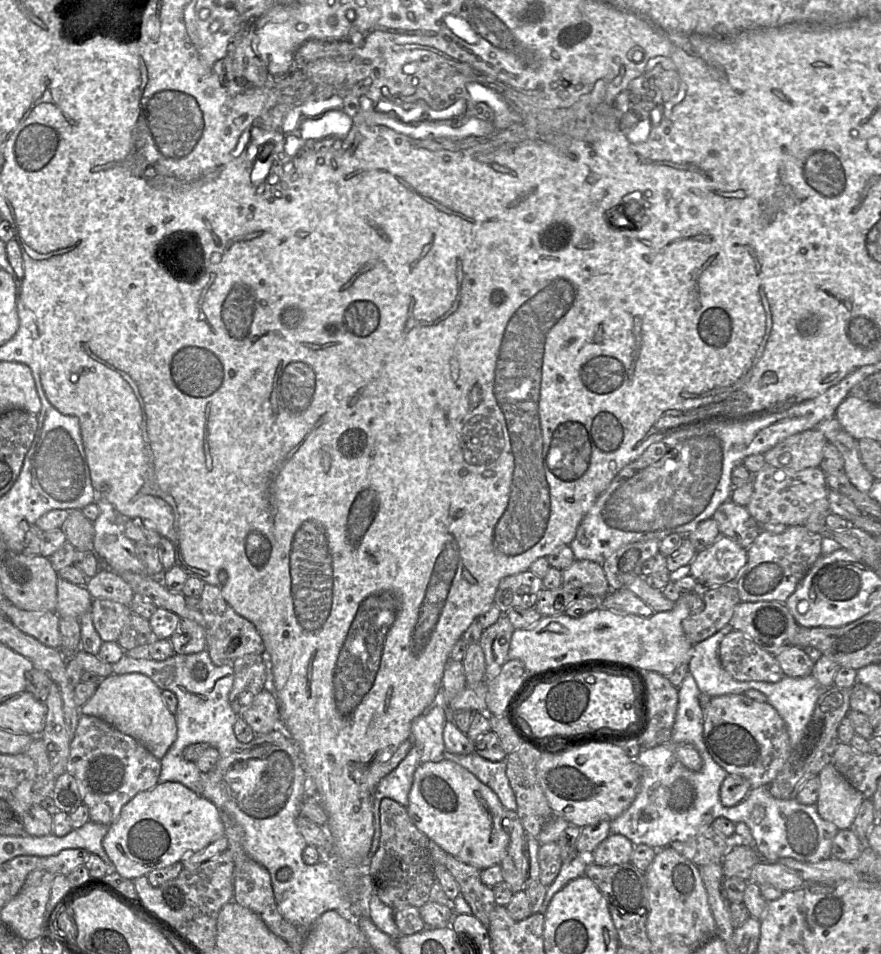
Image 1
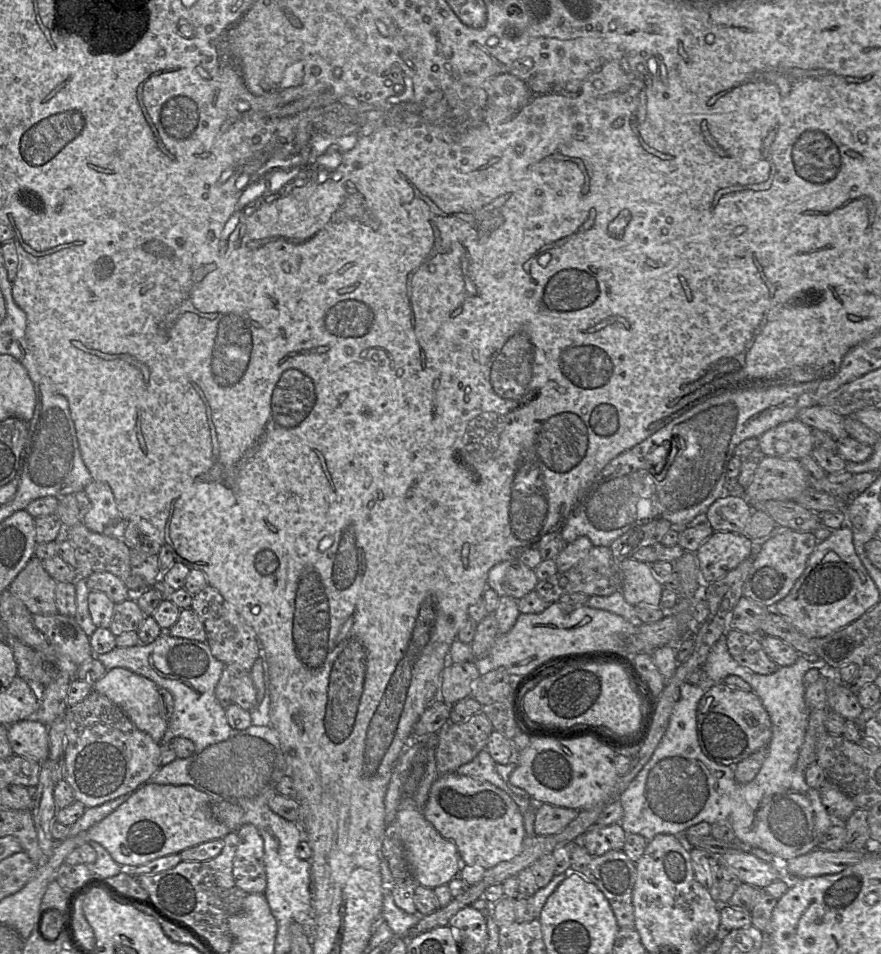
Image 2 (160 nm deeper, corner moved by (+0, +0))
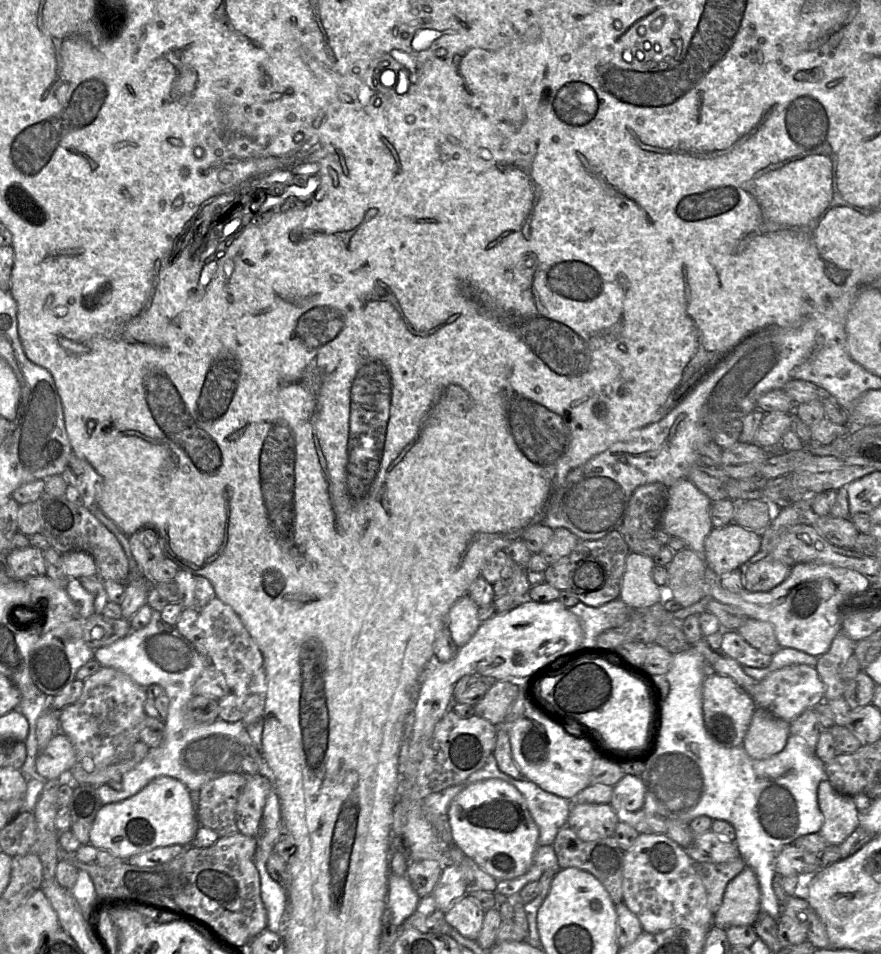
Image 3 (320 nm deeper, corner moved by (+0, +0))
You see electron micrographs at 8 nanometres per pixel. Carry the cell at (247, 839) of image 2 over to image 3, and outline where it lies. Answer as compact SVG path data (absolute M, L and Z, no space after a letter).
M260 774L246 776L236 807L236 825L239 833L255 837L263 808L273 787L271 781Z

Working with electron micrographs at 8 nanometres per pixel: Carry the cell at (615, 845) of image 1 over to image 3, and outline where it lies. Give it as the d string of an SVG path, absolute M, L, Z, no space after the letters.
M571 804L567 825L584 842L614 836L619 818L610 804Z

